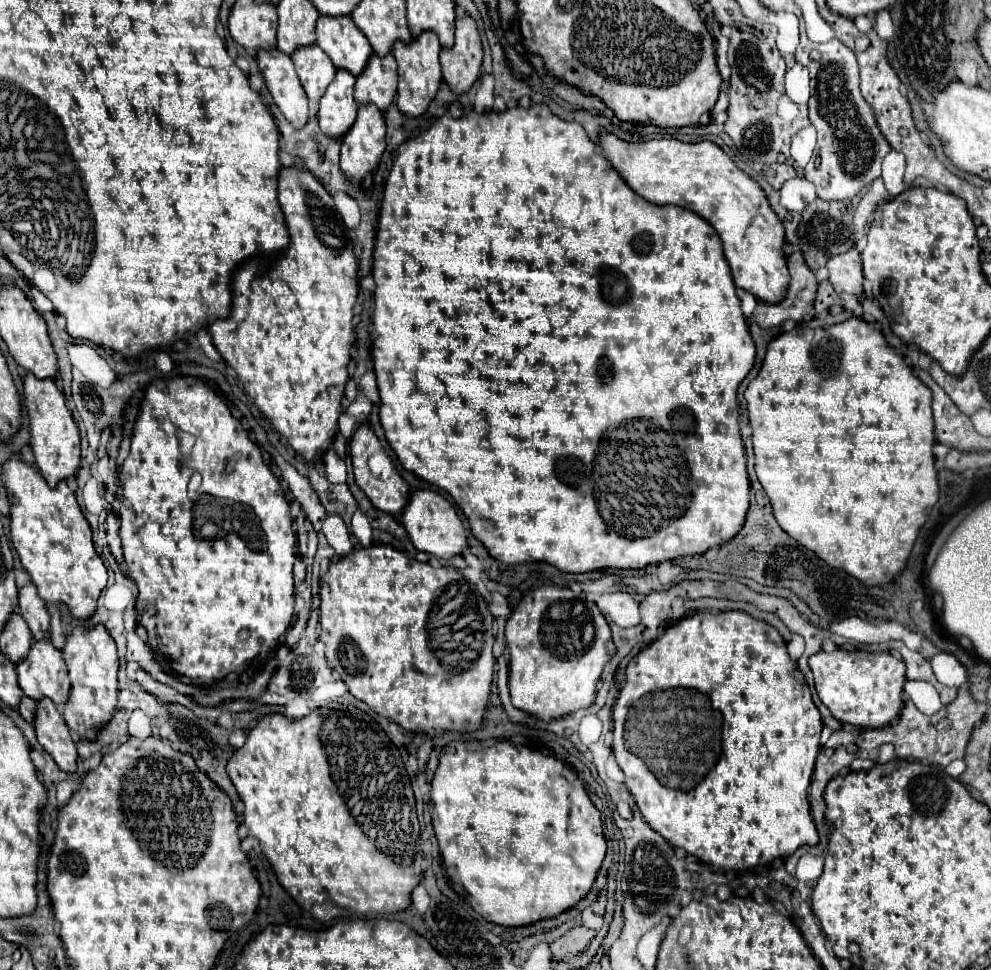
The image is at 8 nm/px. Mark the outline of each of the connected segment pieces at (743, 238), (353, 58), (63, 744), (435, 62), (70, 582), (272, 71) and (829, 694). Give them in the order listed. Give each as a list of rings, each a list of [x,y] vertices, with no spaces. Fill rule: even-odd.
[[[601,128],[599,148],[641,198],[659,206],[681,206],[705,218],[723,242],[725,260],[739,288],[763,302],[779,302],[783,298],[789,276],[783,252],[783,224],[771,210],[761,186],[741,172],[717,144],[707,140],[697,144],[683,144],[679,140],[649,140],[635,144]]]
[[[319,16],[317,46],[323,48],[323,52],[327,52],[327,56],[333,60],[335,68],[345,68],[353,76],[357,76],[365,68],[365,64],[373,52],[371,44],[365,40],[365,34],[353,24],[353,20],[349,16]]]
[[[41,698],[35,702],[35,734],[39,744],[47,754],[53,756],[57,766],[65,772],[75,772],[77,764],[77,748],[73,742],[73,734],[67,728],[63,716],[59,710],[55,710],[55,704],[51,700]]]
[[[433,30],[421,32],[417,38],[409,42],[395,42],[393,56],[397,60],[397,72],[399,72],[399,86],[397,86],[397,108],[407,116],[419,116],[427,110],[429,102],[435,98],[439,84],[443,82],[441,76],[441,64],[439,64],[439,38]]]
[[[11,454],[1,466],[1,482],[11,506],[11,540],[21,558],[21,566],[37,586],[39,598],[45,602],[63,602],[75,618],[89,618],[107,584],[107,568],[93,548],[89,522],[73,490],[65,480],[49,488],[39,468],[27,464],[19,454]]]
[[[259,48],[257,64],[279,110],[295,128],[301,128],[309,118],[309,106],[291,56],[279,48]]]
[[[843,650],[817,652],[809,658],[819,700],[831,710],[839,722],[849,722],[863,728],[881,728],[891,724],[903,706],[901,692],[905,682],[905,664],[889,652]]]

